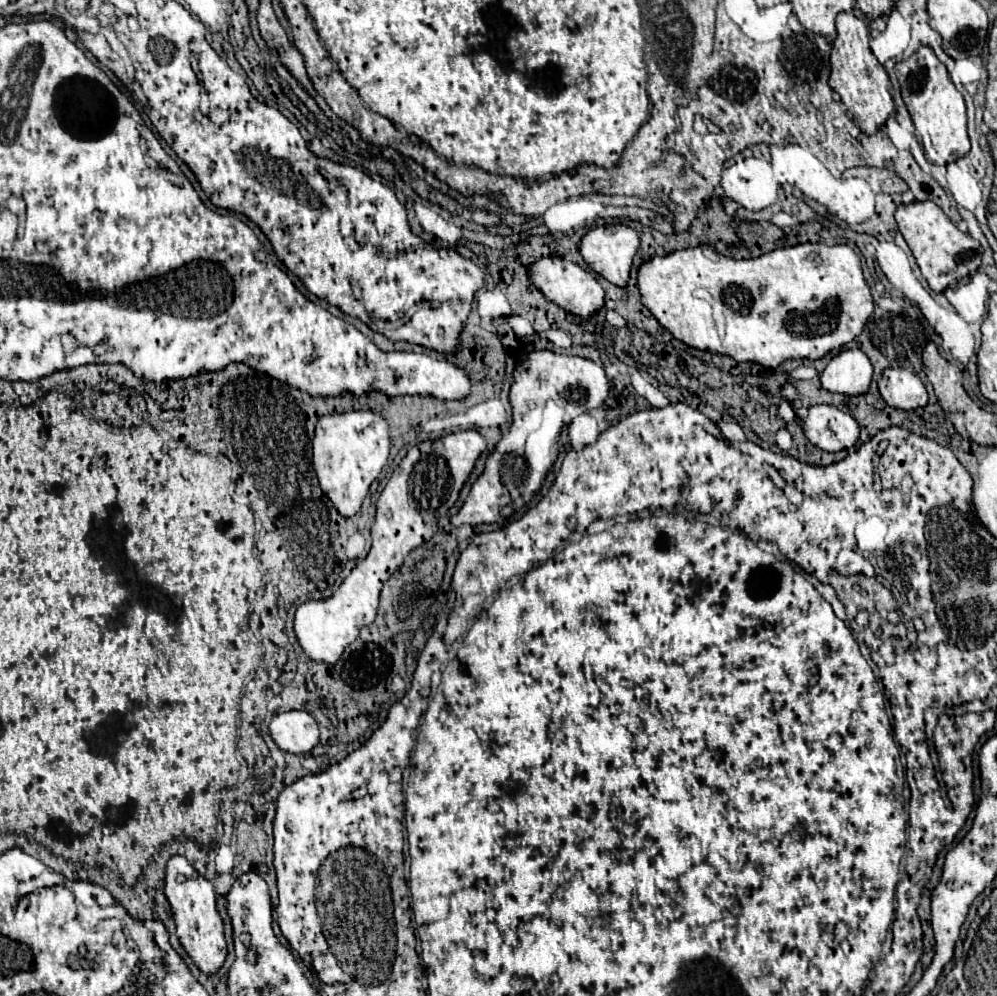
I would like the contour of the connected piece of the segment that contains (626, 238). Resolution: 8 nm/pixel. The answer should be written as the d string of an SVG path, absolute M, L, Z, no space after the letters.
M627 225L595 227L579 241L579 253L585 263L607 281L625 287L629 269L639 249L639 235Z

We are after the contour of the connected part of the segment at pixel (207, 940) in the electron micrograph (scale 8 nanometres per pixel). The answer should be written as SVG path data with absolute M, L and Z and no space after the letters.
M175 855L167 861L165 867L165 897L171 905L171 913L175 917L177 937L187 951L187 955L193 959L193 963L203 973L217 973L217 969L223 965L227 955L227 943L223 937L223 921L215 907L215 891L213 885L201 877L185 857Z

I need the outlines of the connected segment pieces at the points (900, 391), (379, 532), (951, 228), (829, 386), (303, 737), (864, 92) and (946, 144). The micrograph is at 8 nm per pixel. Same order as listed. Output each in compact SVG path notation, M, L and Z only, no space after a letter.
M885 369L879 379L881 397L895 409L917 409L927 405L923 381L907 369Z
M457 431L437 441L423 441L407 451L377 501L377 515L371 527L373 545L369 555L355 565L351 575L329 599L307 601L297 607L295 635L305 655L313 661L335 663L357 639L359 629L373 623L385 581L403 565L411 549L423 545L435 535L439 517L455 505L461 487L469 479L475 461L485 449L485 439L477 431Z
M911 201L895 209L895 221L905 237L923 279L935 293L943 293L947 287L957 285L967 275L973 275L981 265L981 243L971 235L959 231L939 205L933 201Z
M843 349L821 373L821 383L831 393L861 395L867 393L871 377L873 365L869 357L861 349Z
M307 711L277 713L269 723L273 741L287 753L309 753L319 743L319 725Z
M843 11L837 15L835 25L837 25L837 37L831 49L829 85L833 91L841 95L843 105L849 107L849 113L853 121L861 127L861 131L871 135L895 113L895 103L891 97L891 81L883 65L869 49L867 23L855 17L851 11Z
M919 47L911 57L907 57L905 61L899 61L895 65L895 73L897 73L897 79L899 79L899 87L901 87L901 97L907 105L911 119L913 119L915 135L921 141L927 161L931 161L933 165L947 165L947 163L953 163L953 161L965 157L969 153L965 101L963 101L963 95L955 89L953 81L949 79L945 65L935 57L933 49L931 47Z

